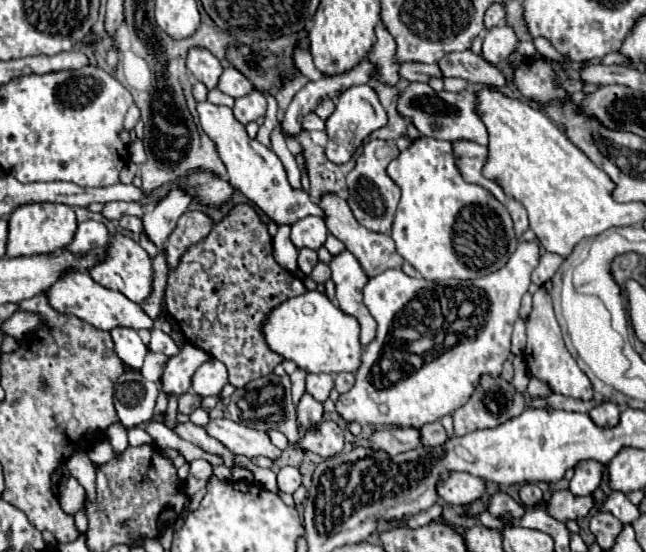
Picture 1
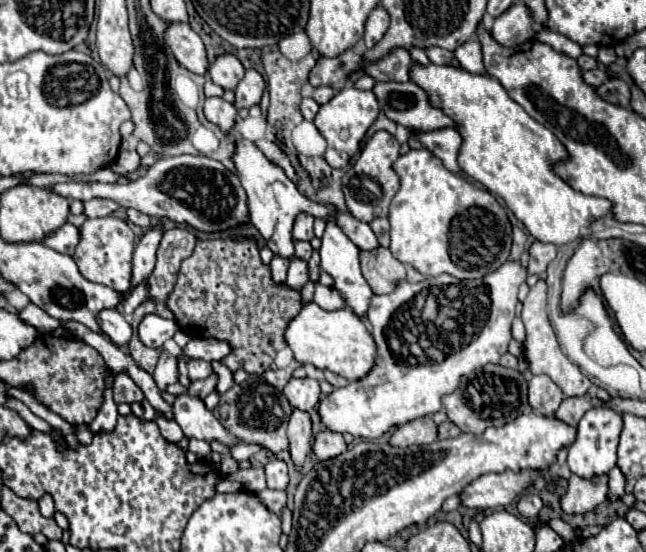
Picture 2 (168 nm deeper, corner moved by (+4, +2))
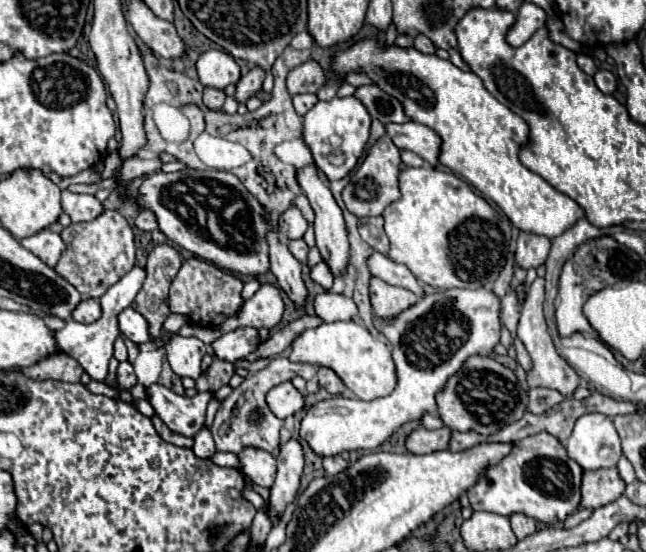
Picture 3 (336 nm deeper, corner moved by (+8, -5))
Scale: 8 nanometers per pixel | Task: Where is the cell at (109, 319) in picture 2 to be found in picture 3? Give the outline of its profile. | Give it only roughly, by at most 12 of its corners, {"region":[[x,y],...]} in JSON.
{"region":[[82,300],[72,312],[72,320],[94,322],[102,316],[98,300]]}

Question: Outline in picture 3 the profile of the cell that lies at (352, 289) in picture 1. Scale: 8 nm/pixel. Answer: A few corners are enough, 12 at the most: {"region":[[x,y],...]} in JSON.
{"region":[[316,166],[296,170],[314,210],[316,246],[334,276],[350,244],[342,210]]}

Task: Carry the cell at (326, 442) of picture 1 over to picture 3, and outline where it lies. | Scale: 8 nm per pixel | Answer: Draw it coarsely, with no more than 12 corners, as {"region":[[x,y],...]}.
{"region":[[342,456],[324,458],[328,476],[336,476],[348,468]]}

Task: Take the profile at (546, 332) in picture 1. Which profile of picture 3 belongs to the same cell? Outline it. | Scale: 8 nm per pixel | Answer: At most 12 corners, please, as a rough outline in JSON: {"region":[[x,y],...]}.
{"region":[[544,278],[524,298],[518,338],[532,372],[528,386],[554,388],[564,396],[580,376],[552,344],[542,314]]}

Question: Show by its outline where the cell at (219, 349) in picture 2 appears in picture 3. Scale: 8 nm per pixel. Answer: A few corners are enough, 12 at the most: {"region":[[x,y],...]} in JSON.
{"region":[[238,328],[212,344],[212,354],[236,362],[260,344],[256,328]]}

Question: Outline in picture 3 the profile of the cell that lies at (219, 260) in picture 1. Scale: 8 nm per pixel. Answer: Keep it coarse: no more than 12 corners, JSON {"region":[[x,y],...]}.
{"region":[[202,258],[182,262],[168,304],[194,324],[242,308],[242,282]]}

